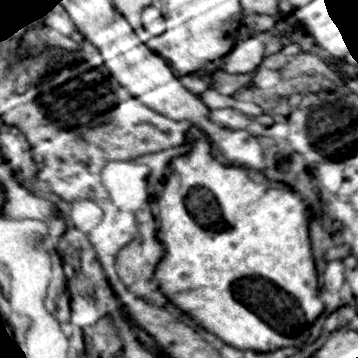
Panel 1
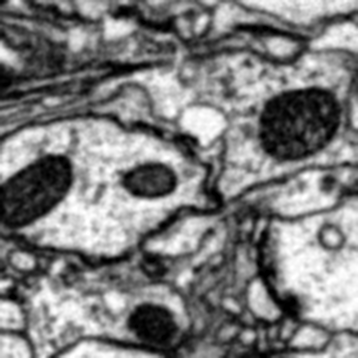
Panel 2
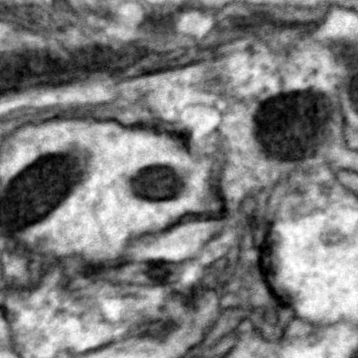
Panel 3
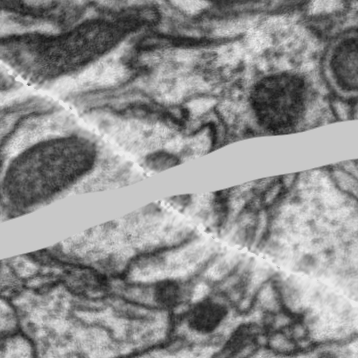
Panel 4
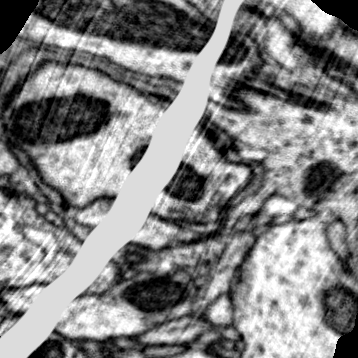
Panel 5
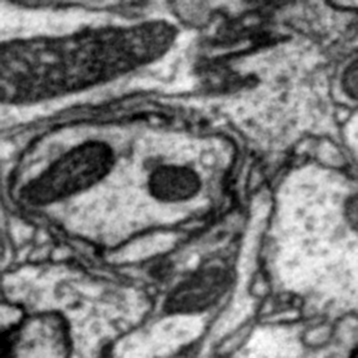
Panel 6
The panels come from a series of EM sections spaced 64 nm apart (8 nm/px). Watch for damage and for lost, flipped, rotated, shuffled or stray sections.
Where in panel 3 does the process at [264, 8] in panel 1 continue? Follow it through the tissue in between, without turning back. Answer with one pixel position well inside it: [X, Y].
[295, 328]

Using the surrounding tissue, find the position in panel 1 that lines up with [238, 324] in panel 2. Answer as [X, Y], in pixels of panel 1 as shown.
[275, 67]

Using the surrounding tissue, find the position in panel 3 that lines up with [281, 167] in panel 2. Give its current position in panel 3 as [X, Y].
[279, 170]

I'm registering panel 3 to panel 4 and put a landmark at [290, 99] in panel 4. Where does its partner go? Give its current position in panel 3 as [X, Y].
[300, 123]

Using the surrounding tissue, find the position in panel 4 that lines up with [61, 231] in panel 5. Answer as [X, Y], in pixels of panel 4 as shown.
[114, 300]

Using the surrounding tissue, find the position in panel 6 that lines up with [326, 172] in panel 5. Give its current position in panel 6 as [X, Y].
[284, 110]

